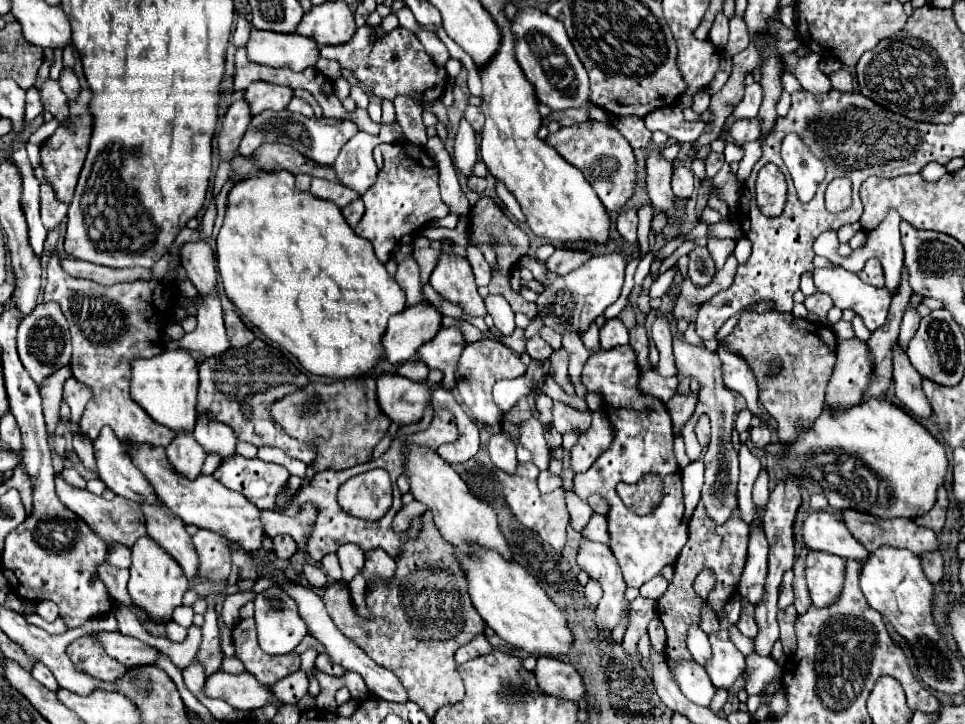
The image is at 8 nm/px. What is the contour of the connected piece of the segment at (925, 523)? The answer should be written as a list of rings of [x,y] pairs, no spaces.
[[[940,489],[938,491],[938,501],[932,507],[932,511],[928,511],[922,517],[918,517],[916,523],[920,527],[926,527],[926,529],[932,529],[932,531],[940,533],[944,523],[946,523],[946,509],[948,509],[948,493],[946,493],[946,489]]]

